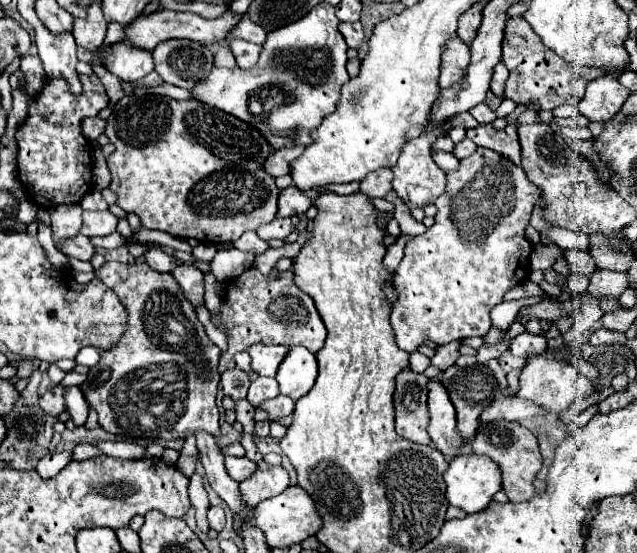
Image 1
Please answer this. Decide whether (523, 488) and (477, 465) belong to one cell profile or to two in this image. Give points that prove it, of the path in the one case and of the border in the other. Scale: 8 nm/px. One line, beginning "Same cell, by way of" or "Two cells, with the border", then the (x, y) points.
Two cells, with the border (469, 450), (472, 450), (474, 453), (483, 456), (488, 456), (489, 458), (491, 458), (491, 460), (494, 460), (501, 467), (502, 491)

